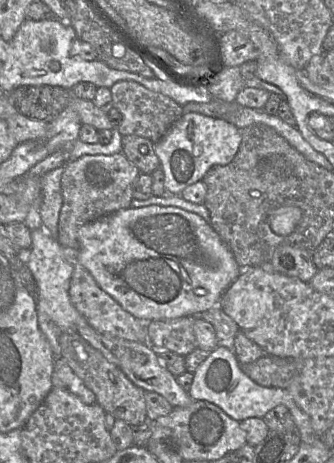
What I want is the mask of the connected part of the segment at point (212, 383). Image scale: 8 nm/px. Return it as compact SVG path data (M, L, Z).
M217 345L193 374L193 382L188 393L194 401L211 402L239 422L251 417L264 418L274 407L285 405L291 412L299 429L301 442L312 443L316 439L317 435L312 428L309 415L295 403L287 389L264 387L255 383L244 373L241 364L230 349Z

